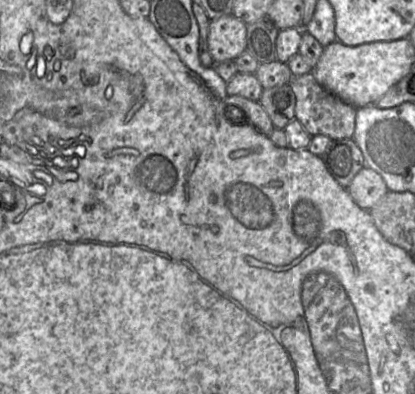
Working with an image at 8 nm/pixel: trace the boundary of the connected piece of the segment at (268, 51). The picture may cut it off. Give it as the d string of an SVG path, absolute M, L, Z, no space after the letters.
M267 16L247 24L246 51L260 64L276 59L276 40L280 29Z

